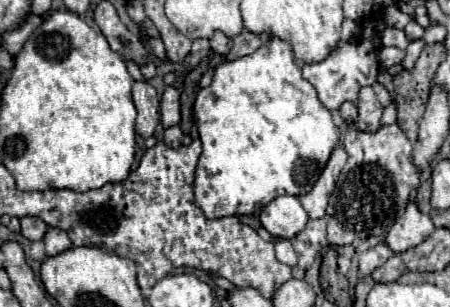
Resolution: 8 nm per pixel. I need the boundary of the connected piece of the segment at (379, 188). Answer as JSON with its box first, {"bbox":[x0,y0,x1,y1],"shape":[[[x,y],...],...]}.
{"bbox":[292,124,420,270],"shape":[[[398,124],[382,126],[376,134],[366,134],[360,130],[348,130],[342,138],[348,152],[348,162],[336,182],[336,190],[330,196],[326,210],[326,224],[310,222],[304,232],[292,238],[294,250],[298,252],[298,268],[306,270],[312,266],[314,256],[324,246],[344,246],[352,244],[358,234],[384,234],[396,220],[396,208],[400,210],[408,204],[412,188],[420,184],[420,170],[414,166],[412,142],[400,130]]]}

